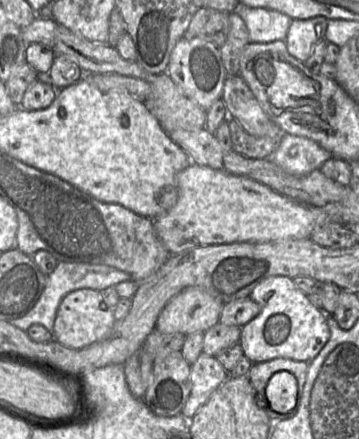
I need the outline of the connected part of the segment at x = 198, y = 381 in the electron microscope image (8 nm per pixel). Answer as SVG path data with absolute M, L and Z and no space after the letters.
M202 352L191 364L190 393L181 413L192 418L228 376L229 372L215 356Z

